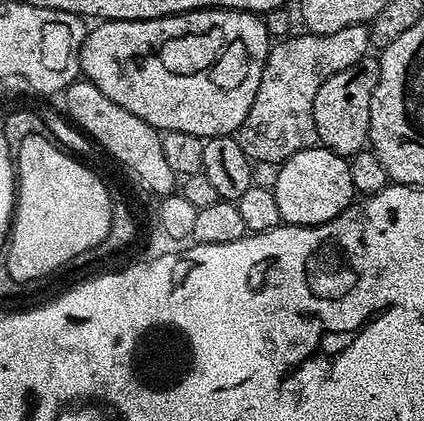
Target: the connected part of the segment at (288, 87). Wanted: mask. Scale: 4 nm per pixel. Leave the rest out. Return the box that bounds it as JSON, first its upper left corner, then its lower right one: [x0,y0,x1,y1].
[238,25,372,164]

